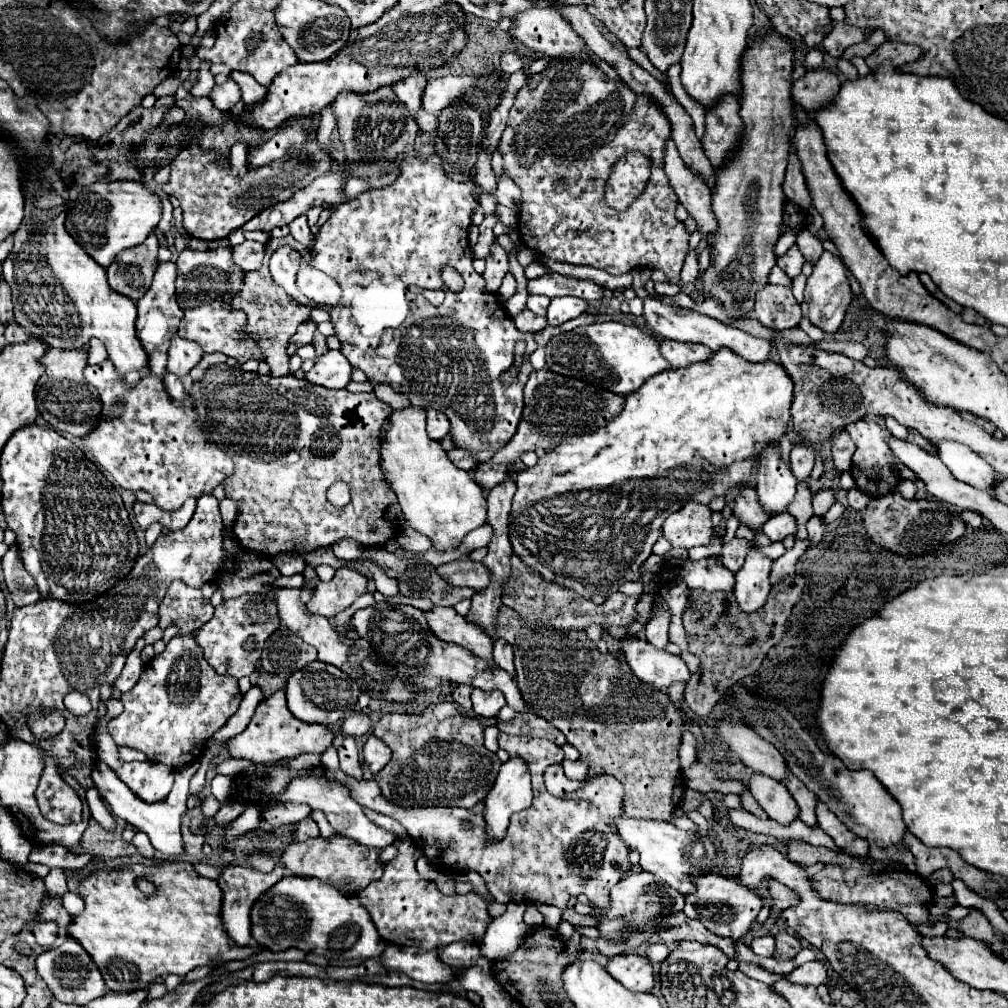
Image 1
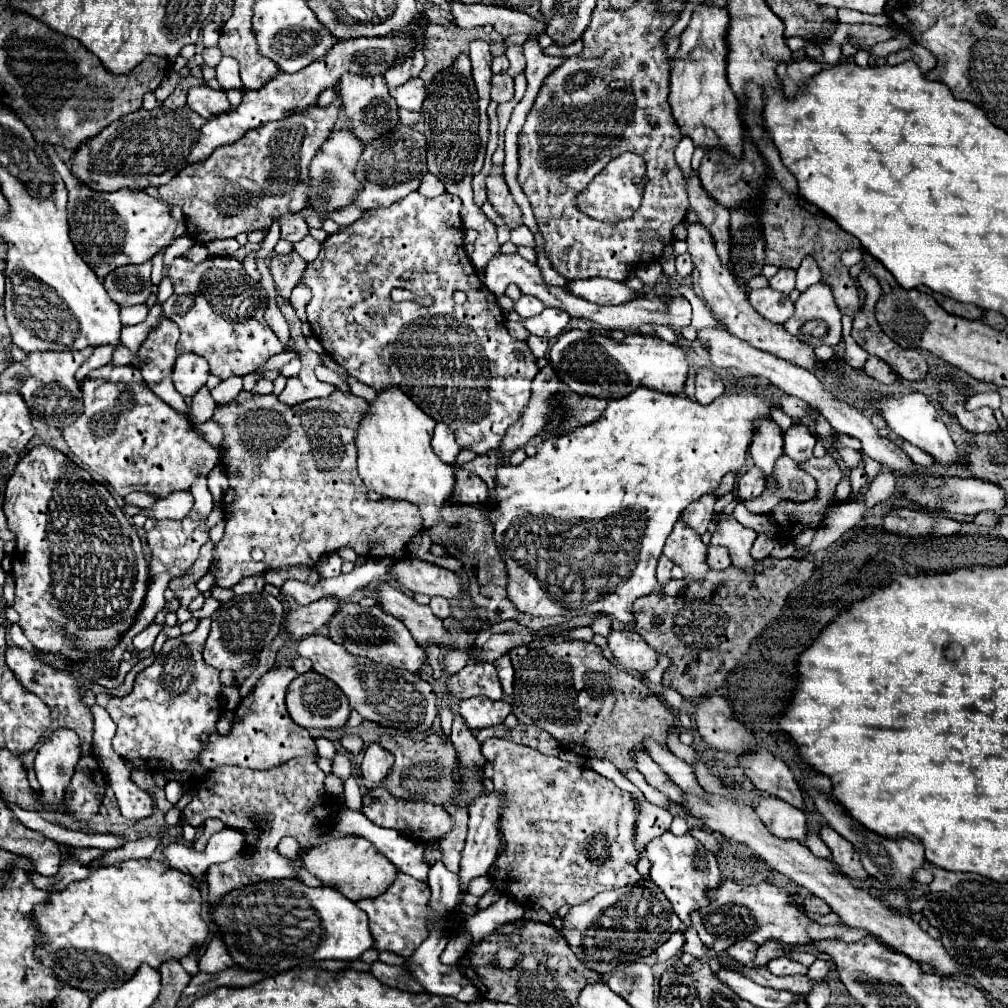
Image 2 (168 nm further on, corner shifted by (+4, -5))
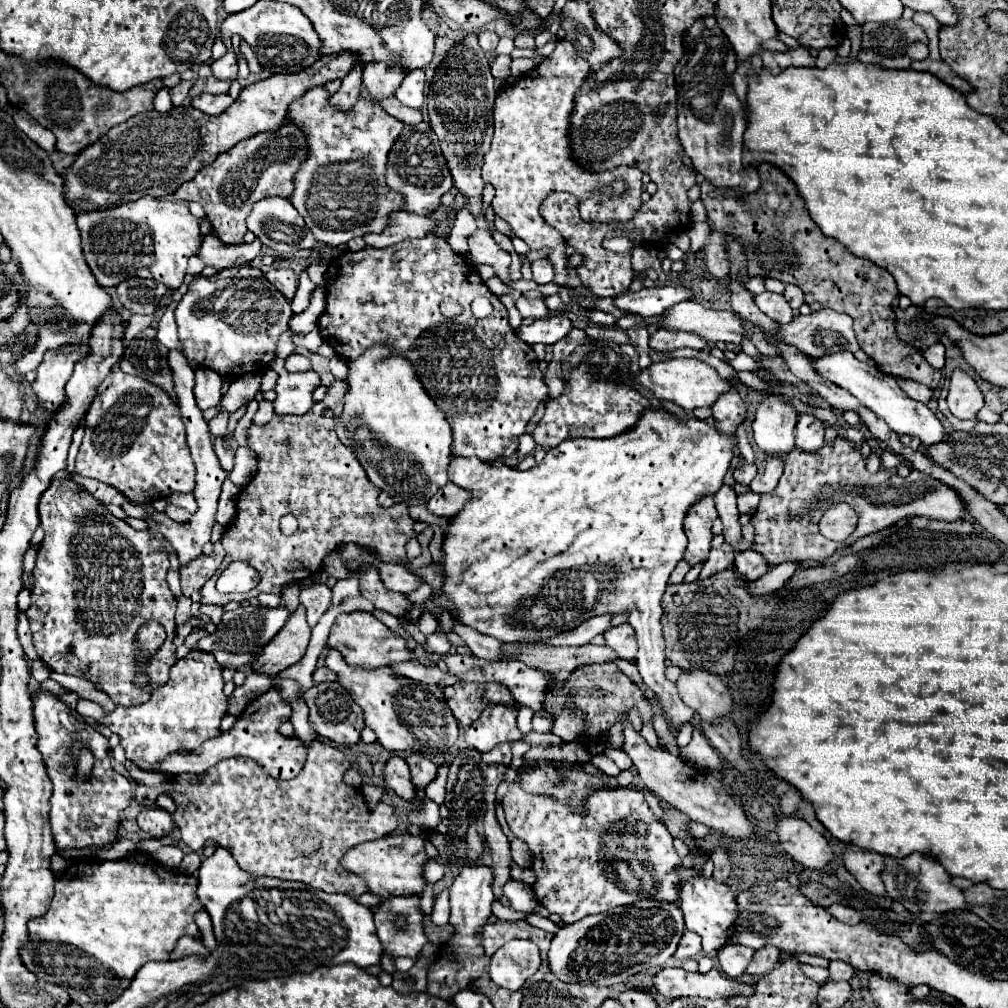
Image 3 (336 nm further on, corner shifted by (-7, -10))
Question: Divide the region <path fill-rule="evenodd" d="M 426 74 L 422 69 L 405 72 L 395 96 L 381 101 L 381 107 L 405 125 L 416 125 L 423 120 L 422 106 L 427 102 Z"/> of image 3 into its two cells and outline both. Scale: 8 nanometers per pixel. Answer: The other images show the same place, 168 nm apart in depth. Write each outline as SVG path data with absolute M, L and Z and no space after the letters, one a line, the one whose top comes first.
M422 69L405 72L404 80L395 91L395 98L401 105L421 110L427 102L426 85L426 74Z
M395 96L381 101L381 107L392 115L392 117L402 121L405 125L416 125L423 120L423 114L420 109L409 108L408 106L401 105Z

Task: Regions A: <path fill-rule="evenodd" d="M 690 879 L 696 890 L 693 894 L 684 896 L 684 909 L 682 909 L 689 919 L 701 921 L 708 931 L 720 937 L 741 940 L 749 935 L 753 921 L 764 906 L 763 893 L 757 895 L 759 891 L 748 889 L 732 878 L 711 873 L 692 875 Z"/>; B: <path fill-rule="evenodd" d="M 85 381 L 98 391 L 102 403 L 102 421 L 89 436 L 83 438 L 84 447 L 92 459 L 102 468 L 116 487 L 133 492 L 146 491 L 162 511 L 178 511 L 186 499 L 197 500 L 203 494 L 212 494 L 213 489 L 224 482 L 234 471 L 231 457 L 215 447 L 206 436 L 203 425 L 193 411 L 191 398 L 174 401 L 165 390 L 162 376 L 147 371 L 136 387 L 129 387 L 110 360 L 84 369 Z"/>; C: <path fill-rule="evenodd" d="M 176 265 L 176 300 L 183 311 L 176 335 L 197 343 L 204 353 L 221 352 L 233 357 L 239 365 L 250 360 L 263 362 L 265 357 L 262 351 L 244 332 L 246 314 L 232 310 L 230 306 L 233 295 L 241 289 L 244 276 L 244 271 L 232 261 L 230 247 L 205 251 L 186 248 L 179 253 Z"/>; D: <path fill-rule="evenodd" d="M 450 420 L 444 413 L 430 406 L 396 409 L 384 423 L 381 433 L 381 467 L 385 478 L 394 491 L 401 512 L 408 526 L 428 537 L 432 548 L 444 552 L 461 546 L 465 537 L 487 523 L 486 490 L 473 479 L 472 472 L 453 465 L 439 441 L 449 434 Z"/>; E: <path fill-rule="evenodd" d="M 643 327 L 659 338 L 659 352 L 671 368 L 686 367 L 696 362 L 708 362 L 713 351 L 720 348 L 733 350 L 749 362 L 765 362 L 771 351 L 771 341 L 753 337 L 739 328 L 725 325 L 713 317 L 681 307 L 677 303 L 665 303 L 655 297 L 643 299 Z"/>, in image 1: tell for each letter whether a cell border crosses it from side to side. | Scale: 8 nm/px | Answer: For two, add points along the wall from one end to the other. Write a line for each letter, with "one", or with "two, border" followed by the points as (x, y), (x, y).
A: one
B: one
C: one
D: two, border (424, 408), (426, 433), (438, 441)
E: two, border (659, 339), (663, 337), (678, 341), (701, 342), (712, 351)

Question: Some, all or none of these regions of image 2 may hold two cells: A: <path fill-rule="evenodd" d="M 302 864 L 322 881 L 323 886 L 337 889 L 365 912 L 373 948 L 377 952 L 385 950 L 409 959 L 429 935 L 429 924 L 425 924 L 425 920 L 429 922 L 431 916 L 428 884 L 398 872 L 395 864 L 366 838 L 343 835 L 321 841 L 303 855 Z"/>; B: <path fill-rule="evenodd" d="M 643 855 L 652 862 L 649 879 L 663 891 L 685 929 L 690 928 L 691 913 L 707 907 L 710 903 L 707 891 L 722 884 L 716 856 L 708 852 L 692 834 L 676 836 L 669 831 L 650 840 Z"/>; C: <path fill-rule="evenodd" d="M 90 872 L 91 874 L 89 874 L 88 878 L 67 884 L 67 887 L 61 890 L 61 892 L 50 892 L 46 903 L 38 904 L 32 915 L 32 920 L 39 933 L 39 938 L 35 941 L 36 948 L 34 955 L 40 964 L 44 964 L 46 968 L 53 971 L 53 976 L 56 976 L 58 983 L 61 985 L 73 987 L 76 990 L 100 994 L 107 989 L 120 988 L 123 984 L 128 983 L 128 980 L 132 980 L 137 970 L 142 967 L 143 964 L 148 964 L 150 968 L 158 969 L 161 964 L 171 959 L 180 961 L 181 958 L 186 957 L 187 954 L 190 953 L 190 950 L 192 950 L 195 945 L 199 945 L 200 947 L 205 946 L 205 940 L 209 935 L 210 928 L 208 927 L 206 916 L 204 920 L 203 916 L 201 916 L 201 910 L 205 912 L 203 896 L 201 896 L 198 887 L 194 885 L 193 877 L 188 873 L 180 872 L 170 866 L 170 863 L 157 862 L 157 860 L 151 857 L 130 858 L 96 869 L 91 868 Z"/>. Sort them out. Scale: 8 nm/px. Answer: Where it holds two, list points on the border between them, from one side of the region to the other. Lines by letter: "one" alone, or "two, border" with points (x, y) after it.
A: two, border (398, 872), (395, 879), (384, 891), (374, 897), (361, 898), (355, 901)
B: one
C: one

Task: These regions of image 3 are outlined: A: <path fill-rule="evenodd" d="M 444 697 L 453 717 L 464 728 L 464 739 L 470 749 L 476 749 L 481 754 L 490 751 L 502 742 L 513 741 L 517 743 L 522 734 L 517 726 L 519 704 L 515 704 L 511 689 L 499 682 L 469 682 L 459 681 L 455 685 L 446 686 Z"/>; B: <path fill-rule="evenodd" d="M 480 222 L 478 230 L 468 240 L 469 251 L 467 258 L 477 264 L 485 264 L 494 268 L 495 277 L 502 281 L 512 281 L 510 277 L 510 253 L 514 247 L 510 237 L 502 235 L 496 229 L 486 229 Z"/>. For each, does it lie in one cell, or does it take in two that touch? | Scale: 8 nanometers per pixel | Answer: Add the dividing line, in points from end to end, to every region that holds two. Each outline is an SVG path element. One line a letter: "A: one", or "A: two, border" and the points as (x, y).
A: two, border (515, 704), (491, 703), (464, 728)
B: two, border (488, 230), (493, 240), (509, 254)

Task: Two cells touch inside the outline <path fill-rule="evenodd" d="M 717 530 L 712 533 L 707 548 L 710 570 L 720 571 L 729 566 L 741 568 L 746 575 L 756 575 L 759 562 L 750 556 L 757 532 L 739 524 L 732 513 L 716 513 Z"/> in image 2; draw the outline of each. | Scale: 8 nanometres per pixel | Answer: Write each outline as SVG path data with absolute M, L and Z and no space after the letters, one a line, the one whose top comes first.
M716 513L717 530L712 533L710 545L724 546L728 549L733 567L741 568L746 575L756 575L759 562L750 556L751 547L757 532L739 524L732 513Z
M708 545L707 557L710 570L720 571L732 565L729 551L724 546Z

